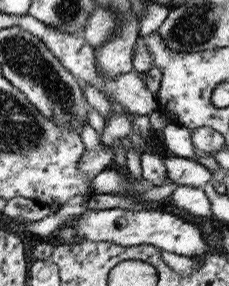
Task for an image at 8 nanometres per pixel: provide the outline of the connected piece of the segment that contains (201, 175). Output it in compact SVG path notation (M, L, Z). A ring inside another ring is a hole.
M164 155L161 161L171 183L202 188L207 181L212 179L209 170L195 161L167 155Z

